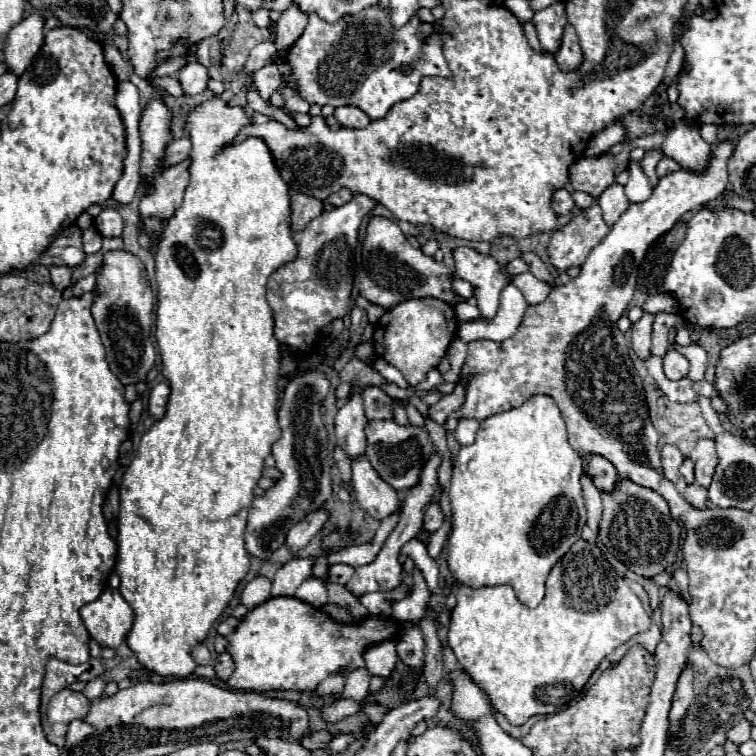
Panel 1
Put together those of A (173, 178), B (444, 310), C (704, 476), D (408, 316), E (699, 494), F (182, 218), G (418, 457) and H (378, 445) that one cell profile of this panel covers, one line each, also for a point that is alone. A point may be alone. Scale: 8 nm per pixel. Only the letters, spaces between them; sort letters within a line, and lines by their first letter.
A
B D
C
E
F
G H

